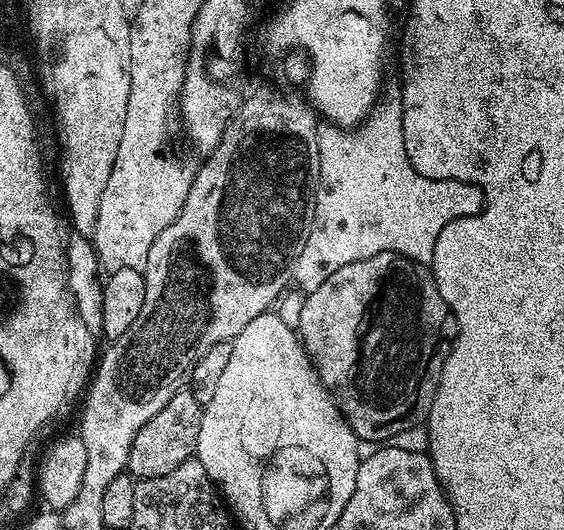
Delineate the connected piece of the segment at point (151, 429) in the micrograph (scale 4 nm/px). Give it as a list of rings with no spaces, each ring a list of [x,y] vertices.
[[[185,388],[175,394],[166,408],[162,408],[162,412],[154,412],[154,416],[150,416],[146,424],[142,424],[138,436],[134,436],[130,444],[127,473],[137,480],[166,476],[166,472],[174,472],[178,464],[193,457],[201,413],[202,403],[192,395],[191,389]]]

